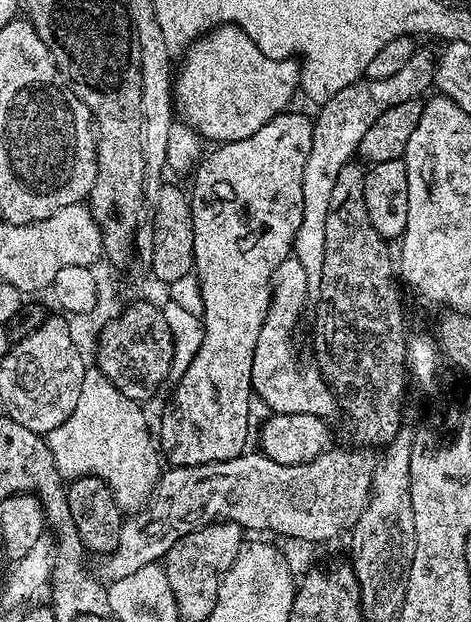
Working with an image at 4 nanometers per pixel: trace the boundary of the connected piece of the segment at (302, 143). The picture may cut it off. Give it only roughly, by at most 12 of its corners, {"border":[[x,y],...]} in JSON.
{"border":[[311,117],[205,153],[190,189],[204,339],[167,465],[245,453],[254,344],[300,223]]}

